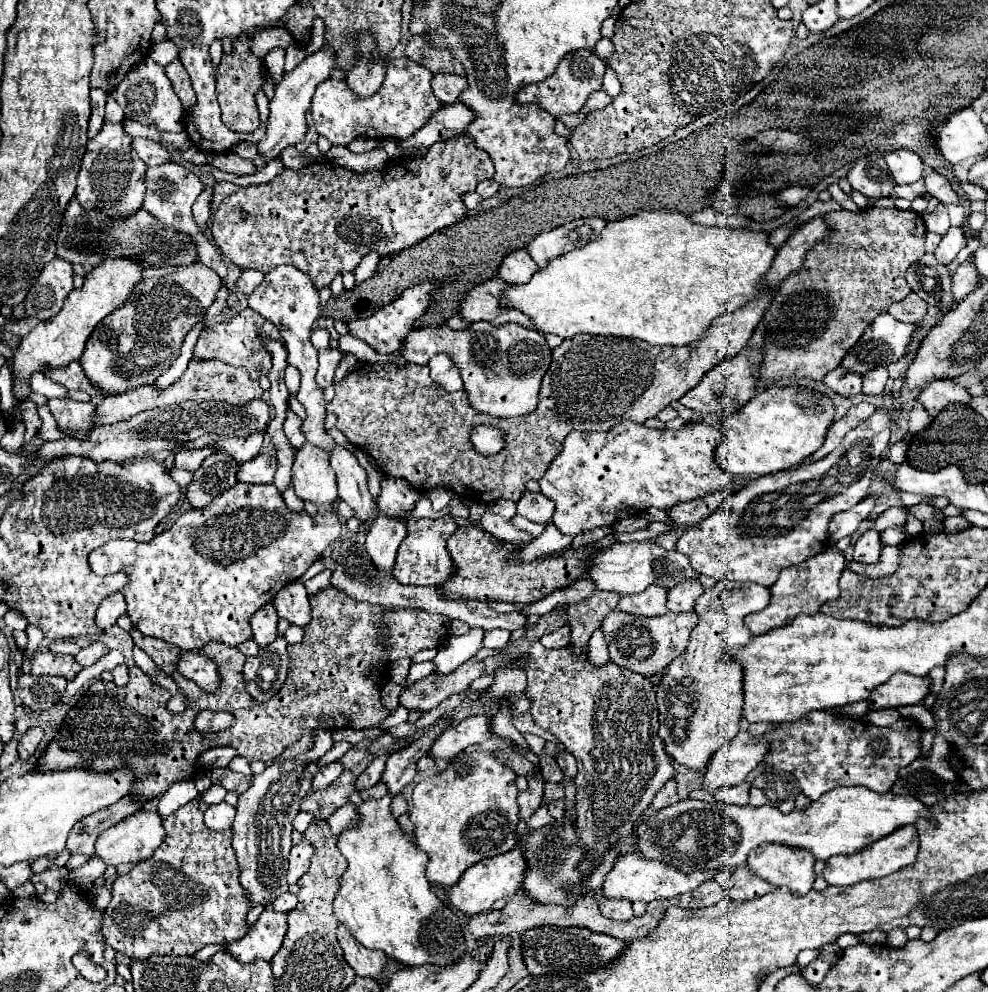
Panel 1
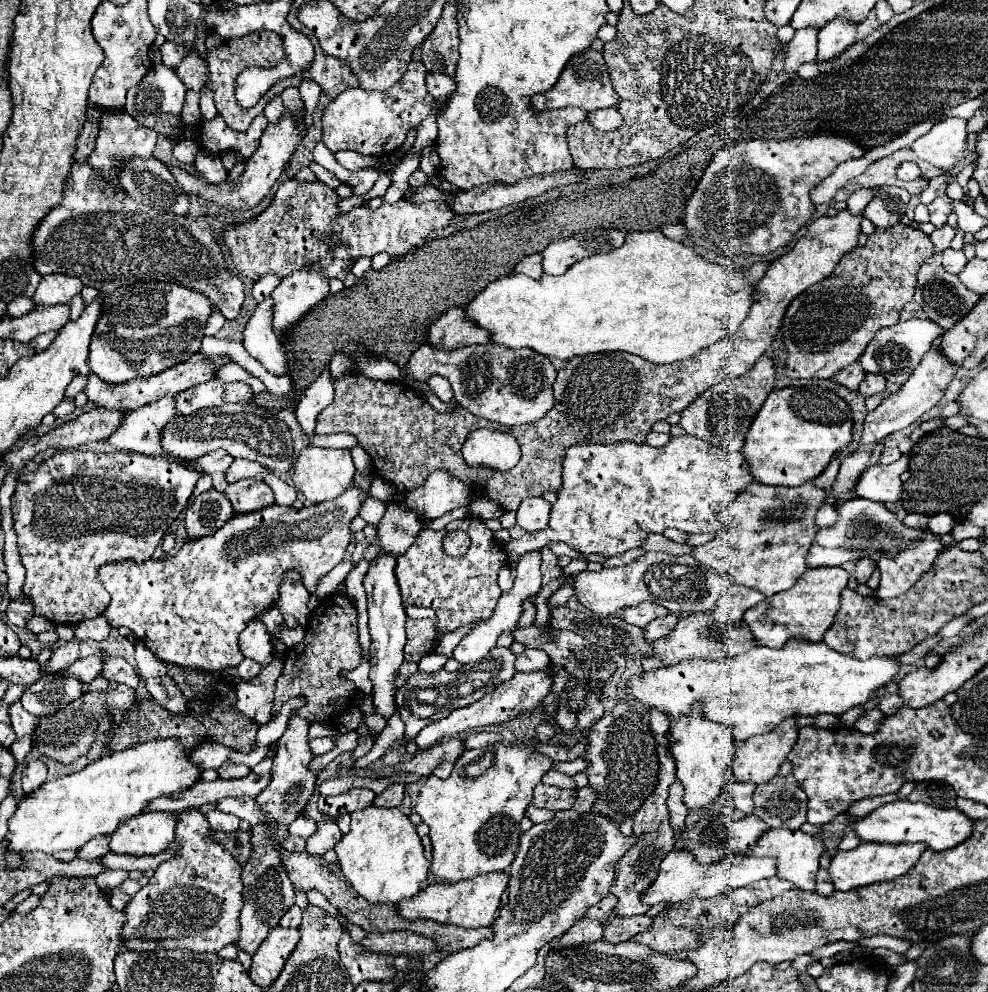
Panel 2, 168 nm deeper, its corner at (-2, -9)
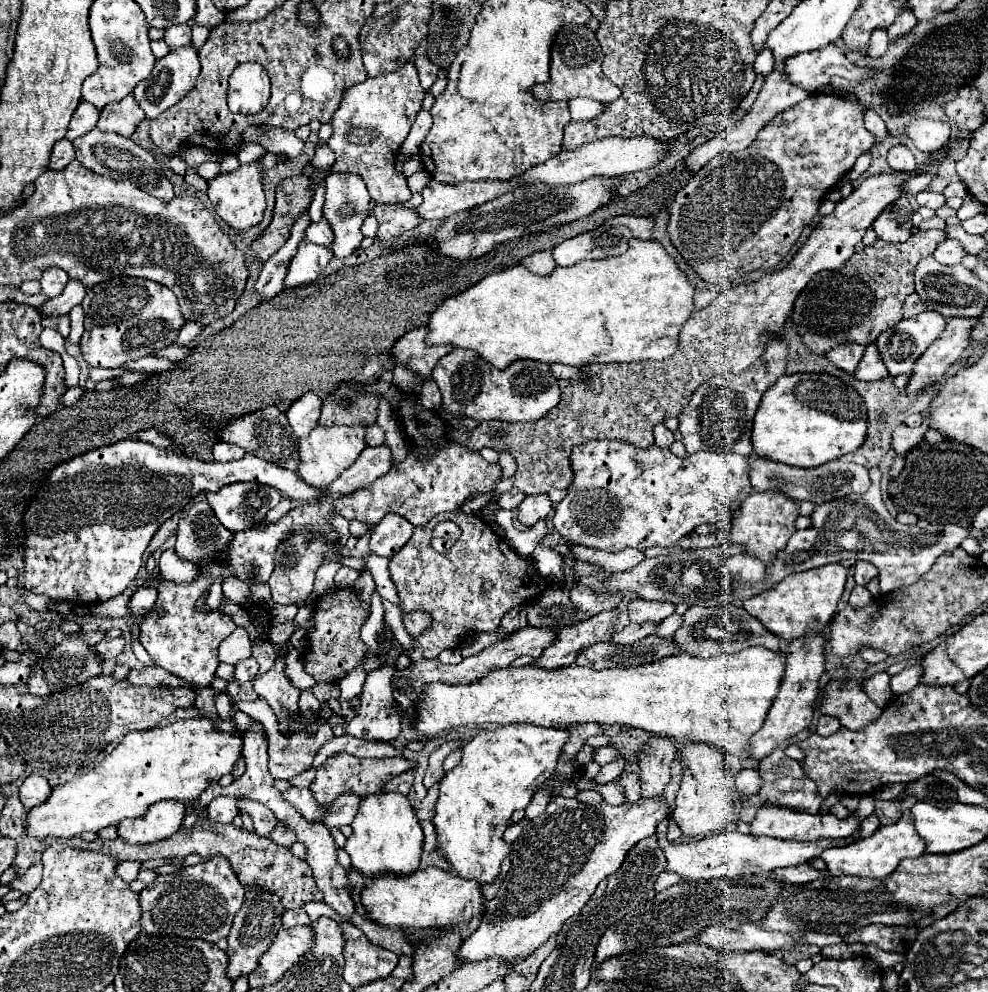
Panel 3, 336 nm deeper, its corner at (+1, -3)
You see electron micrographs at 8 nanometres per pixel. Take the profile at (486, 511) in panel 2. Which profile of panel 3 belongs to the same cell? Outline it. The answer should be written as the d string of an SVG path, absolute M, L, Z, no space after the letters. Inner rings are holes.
M500 509L496 513L498 523L504 527L504 537L508 539L510 547L514 547L514 551L518 551L518 555L530 555L534 551L534 547L546 537L548 533L548 519L540 519L530 531L516 531L512 525L512 517L510 511Z

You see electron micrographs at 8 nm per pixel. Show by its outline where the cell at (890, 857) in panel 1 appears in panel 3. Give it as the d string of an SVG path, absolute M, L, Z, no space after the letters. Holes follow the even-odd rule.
M910 801L910 805L902 807L902 817L900 817L898 823L888 825L888 827L880 827L874 835L870 835L866 839L858 839L856 843L850 843L848 847L826 849L822 853L822 859L828 867L828 871L834 877L858 875L858 877L882 879L882 877L890 875L896 869L898 861L902 861L906 857L920 857L924 853L924 841L914 829L914 817L910 813L910 807L912 807L912 801Z

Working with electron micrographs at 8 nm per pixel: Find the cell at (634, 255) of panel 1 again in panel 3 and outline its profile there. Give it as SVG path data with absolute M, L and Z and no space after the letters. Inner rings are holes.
M632 239L630 249L622 257L600 261L584 261L574 267L556 267L550 275L536 275L522 265L514 265L484 277L460 295L448 297L428 321L426 345L452 345L476 351L496 369L506 369L518 359L534 359L538 363L562 363L584 367L592 363L616 361L662 361L678 349L680 327L694 313L694 289L676 261L656 241Z

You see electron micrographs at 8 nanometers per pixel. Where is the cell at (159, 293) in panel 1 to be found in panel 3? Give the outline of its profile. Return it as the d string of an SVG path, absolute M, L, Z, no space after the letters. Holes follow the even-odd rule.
M114 277L96 287L88 287L82 307L86 329L80 351L90 367L116 369L128 361L146 357L152 351L172 345L184 325L174 293L160 283L140 277Z

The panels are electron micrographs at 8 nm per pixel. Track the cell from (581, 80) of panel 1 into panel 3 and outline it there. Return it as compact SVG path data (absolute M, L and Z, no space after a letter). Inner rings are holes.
M564 25L556 33L554 43L552 43L552 51L550 51L550 81L540 83L540 85L536 85L532 89L534 99L538 99L538 101L556 101L556 99L570 101L574 97L590 97L590 99L596 99L596 101L602 101L602 103L612 103L614 99L620 97L620 89L602 73L602 69L600 69L602 59L604 59L604 53L600 49L600 43L598 43L596 35L588 29L588 25Z

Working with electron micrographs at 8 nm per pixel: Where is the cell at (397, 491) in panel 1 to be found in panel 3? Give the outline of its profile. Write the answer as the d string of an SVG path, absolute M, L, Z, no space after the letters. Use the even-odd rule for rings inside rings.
M386 515L382 519L382 523L378 523L372 529L372 537L370 537L370 549L380 555L380 557L392 557L394 553L398 553L410 539L414 531L414 525L410 521L406 521L400 515Z

